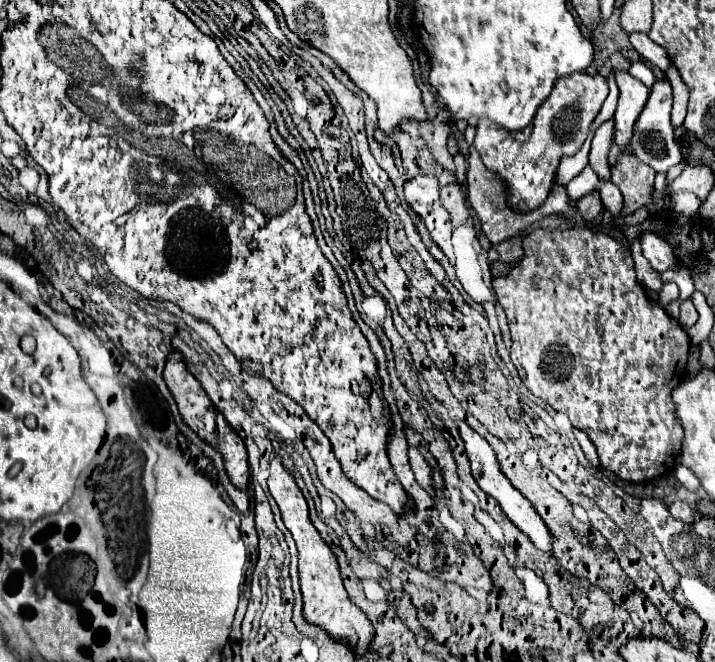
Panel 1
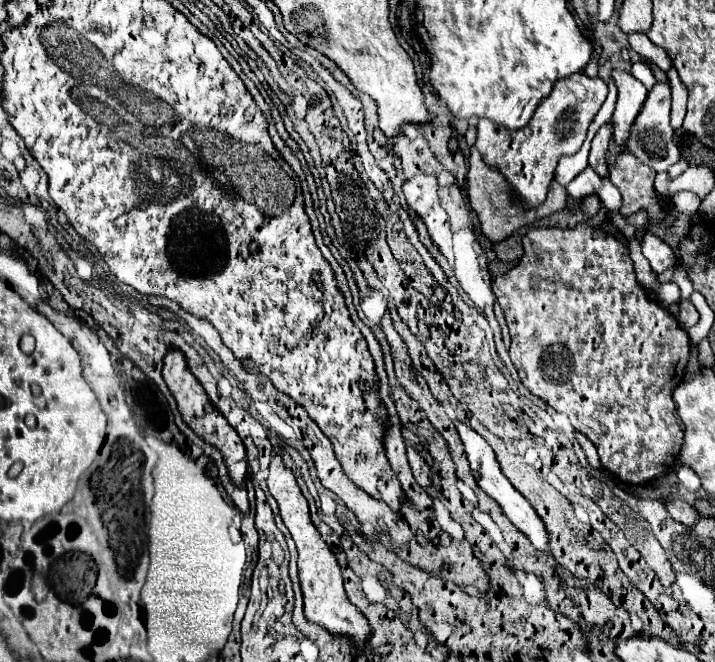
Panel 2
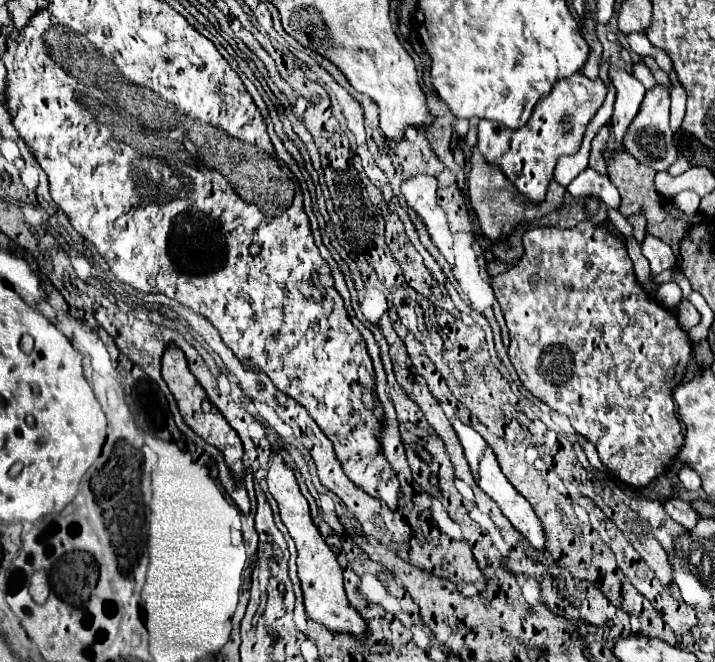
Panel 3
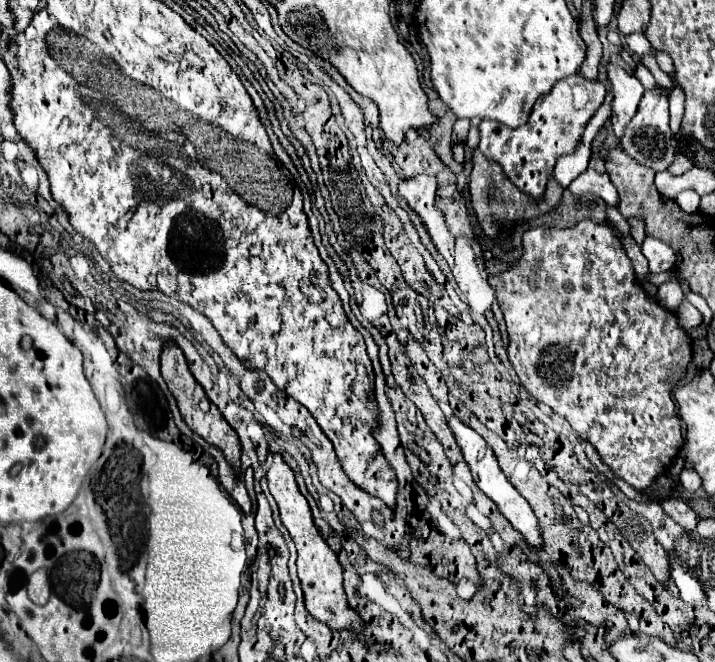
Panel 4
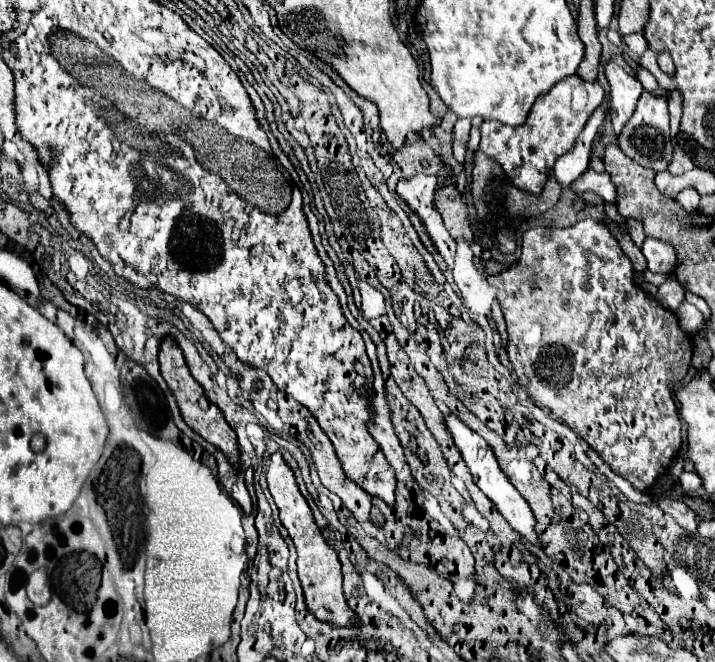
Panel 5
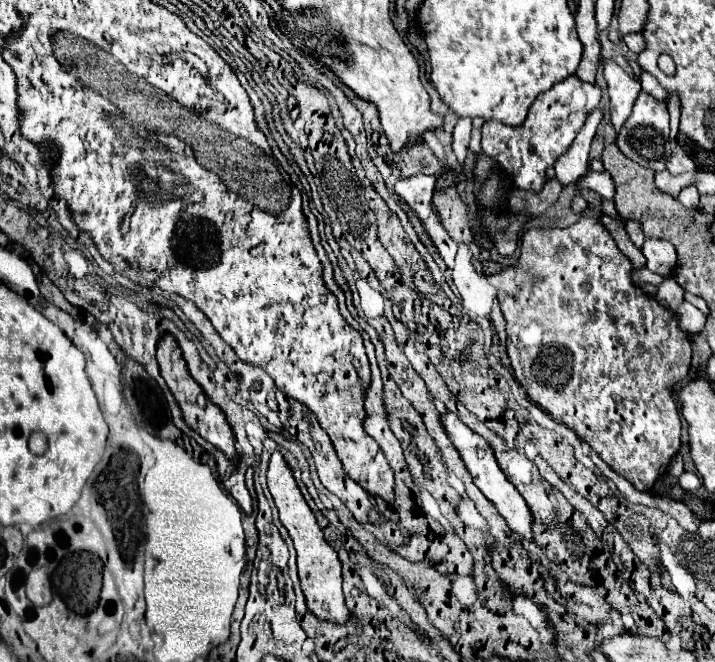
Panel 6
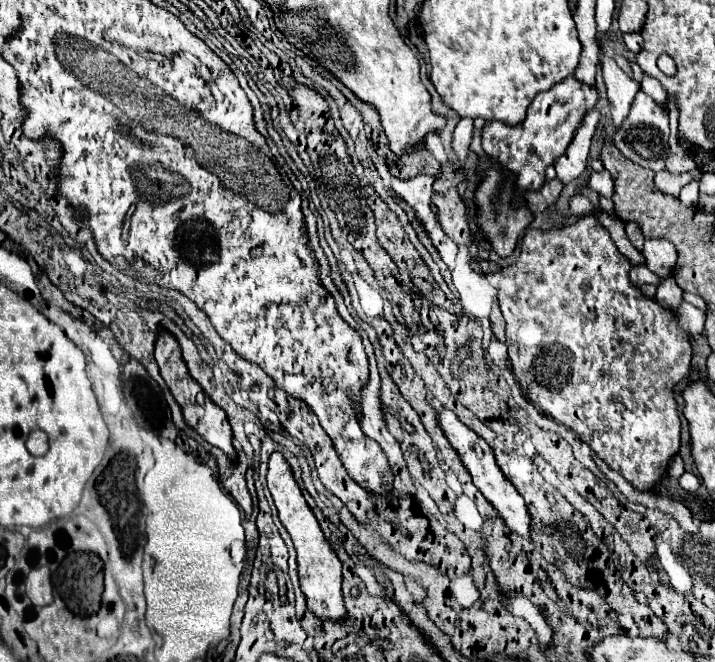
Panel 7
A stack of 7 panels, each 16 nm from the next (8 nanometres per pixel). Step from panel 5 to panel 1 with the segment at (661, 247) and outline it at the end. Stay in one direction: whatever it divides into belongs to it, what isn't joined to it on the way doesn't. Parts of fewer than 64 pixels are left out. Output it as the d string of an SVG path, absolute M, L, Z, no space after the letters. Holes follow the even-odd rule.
M644 232L640 236L640 244L642 244L642 254L648 258L652 268L656 268L658 272L664 272L664 270L676 266L674 250L664 238L656 236L654 232Z

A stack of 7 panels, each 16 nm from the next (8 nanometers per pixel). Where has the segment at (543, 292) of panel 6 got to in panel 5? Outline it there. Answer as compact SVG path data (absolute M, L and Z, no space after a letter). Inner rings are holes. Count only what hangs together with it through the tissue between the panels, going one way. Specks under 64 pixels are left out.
M580 220L570 228L530 228L522 236L522 256L516 266L496 274L488 276L488 282L496 288L496 298L500 302L500 308L506 318L508 326L508 358L512 362L512 368L518 376L520 386L526 388L526 392L542 406L548 406L552 414L564 418L570 428L586 440L600 456L602 460L624 480L628 480L636 490L646 490L652 486L652 482L666 474L672 460L680 452L682 436L680 436L680 418L676 412L676 404L672 398L674 386L686 376L690 358L692 358L692 338L680 330L676 324L676 314L662 308L654 298L650 298L636 282L634 282L634 268L630 258L622 252L618 240L612 236L606 224L594 222L594 220Z

